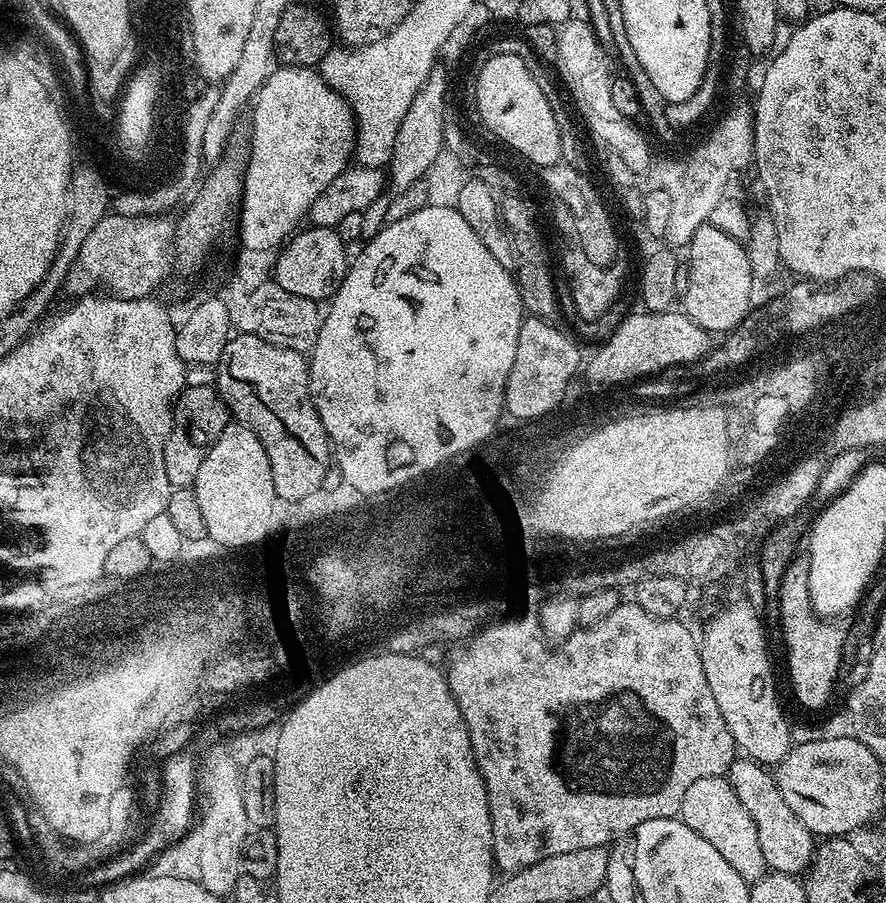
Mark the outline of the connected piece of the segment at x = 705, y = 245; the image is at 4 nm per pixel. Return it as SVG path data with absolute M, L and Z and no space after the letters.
M712 223L704 224L688 243L689 286L682 296L683 311L710 334L727 334L739 326L752 304L754 277L747 247Z

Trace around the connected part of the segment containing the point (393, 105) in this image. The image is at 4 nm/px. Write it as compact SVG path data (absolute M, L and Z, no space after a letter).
M395 25L379 35L382 37L375 37L351 50L333 45L320 60L320 76L352 108L357 127L356 158L361 167L387 167L401 122L434 67L438 49L441 51L445 47L453 29L399 28Z

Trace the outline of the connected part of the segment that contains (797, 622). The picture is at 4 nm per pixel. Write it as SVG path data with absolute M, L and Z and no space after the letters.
M797 554L785 568L780 580L780 625L784 628L784 642L788 647L786 666L788 676L792 679L792 692L796 700L804 708L820 708L832 696L832 688L837 687L836 675L838 674L840 662L840 648L842 632L835 628L835 623L816 615L812 599L810 598L810 570L808 569L807 555Z

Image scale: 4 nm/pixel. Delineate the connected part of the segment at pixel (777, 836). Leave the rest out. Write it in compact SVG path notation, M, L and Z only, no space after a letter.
M737 758L728 767L726 778L734 794L738 794L742 806L746 806L746 814L750 814L758 826L758 843L762 845L762 858L766 858L769 869L789 874L800 874L803 868L805 871L814 859L814 837L802 818L798 818L798 814L786 806L782 790L778 790L776 785L775 775L763 764Z

